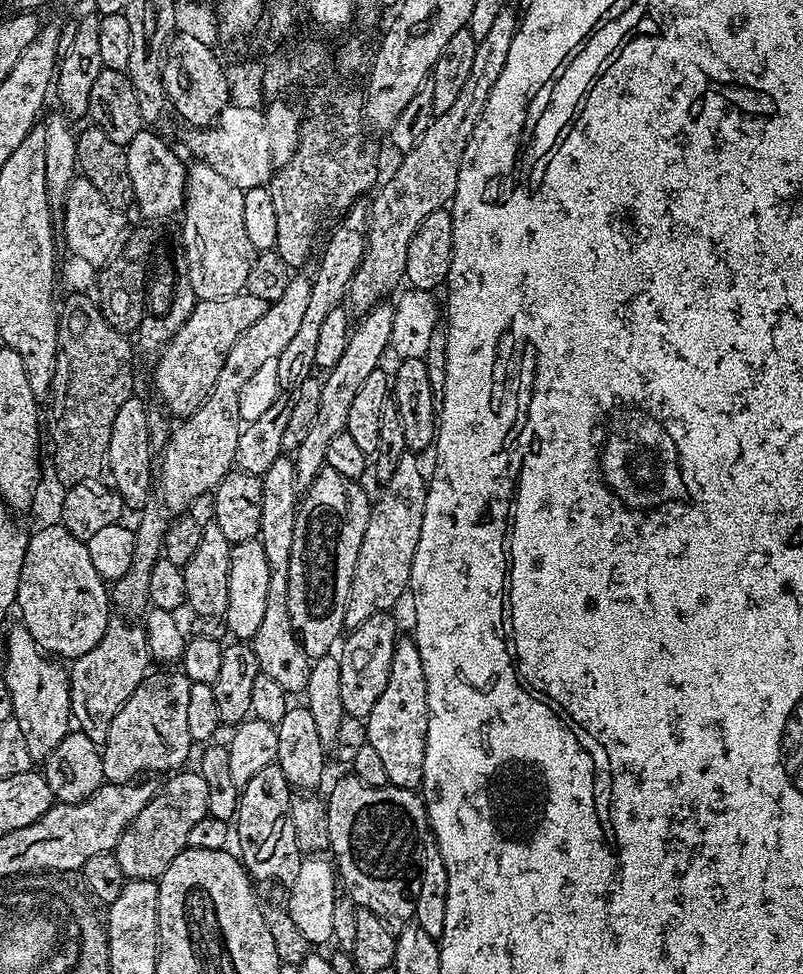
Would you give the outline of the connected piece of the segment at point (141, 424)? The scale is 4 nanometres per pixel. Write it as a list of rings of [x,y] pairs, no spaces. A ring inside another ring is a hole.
[[[134,394],[122,406],[118,406],[118,414],[114,418],[114,430],[110,430],[110,446],[108,447],[108,463],[106,465],[107,475],[112,475],[110,479],[111,487],[116,489],[116,493],[124,499],[125,505],[129,509],[143,509],[154,496],[154,449],[151,444],[150,431],[147,430],[147,416],[149,414],[149,405],[144,405],[139,400],[139,395]]]

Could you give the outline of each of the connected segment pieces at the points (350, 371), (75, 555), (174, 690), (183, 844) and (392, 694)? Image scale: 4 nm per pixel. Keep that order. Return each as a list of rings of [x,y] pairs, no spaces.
[[[381,302],[363,313],[359,317],[360,325],[357,323],[351,329],[348,345],[342,353],[342,358],[339,358],[338,364],[329,369],[323,377],[320,385],[322,399],[318,405],[318,415],[310,431],[306,433],[306,439],[296,447],[294,453],[297,489],[307,490],[314,482],[316,475],[325,468],[324,459],[326,450],[330,447],[330,440],[338,438],[338,434],[346,431],[346,414],[350,414],[350,406],[358,395],[358,389],[362,386],[362,382],[366,382],[369,374],[374,374],[374,370],[381,367],[380,359],[383,358],[384,351],[386,353],[389,351],[392,343],[392,327],[394,326],[392,310],[391,303]]]
[[[59,522],[48,524],[29,535],[26,558],[22,562],[22,574],[18,578],[18,594],[15,607],[20,608],[22,627],[30,632],[30,638],[40,647],[40,651],[64,662],[76,660],[82,654],[94,650],[102,642],[102,634],[110,619],[110,592],[106,581],[94,570],[90,562],[90,550],[85,541],[74,538]]]
[[[180,670],[160,671],[164,672],[153,671],[144,677],[138,690],[126,698],[126,706],[114,714],[114,722],[110,722],[100,754],[107,783],[130,784],[145,774],[152,774],[148,772],[172,774],[187,765],[184,763],[194,748],[188,728],[188,703],[193,682]]]
[[[180,770],[169,775],[164,788],[162,784],[152,800],[142,806],[142,814],[126,826],[114,850],[125,878],[159,881],[160,876],[166,874],[166,866],[170,866],[181,850],[188,847],[186,838],[190,835],[190,829],[208,815],[206,781],[199,771],[188,771]]]
[[[397,639],[396,657],[382,698],[366,717],[368,742],[380,756],[389,785],[394,788],[419,789],[424,782],[424,755],[428,729],[426,674],[415,639]]]

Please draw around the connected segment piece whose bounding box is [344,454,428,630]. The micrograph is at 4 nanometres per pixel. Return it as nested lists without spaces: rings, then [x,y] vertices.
[[[406,454],[394,466],[394,474],[383,481],[380,497],[375,497],[372,513],[366,522],[366,534],[362,534],[362,550],[358,550],[358,562],[354,566],[354,582],[350,586],[350,598],[346,606],[345,629],[362,626],[366,618],[374,618],[379,612],[392,612],[400,595],[409,591],[410,570],[414,562],[414,550],[418,550],[418,538],[422,534],[422,518],[426,514],[428,480],[420,469],[421,457]]]

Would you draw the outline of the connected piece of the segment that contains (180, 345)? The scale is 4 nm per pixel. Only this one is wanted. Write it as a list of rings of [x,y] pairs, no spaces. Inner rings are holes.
[[[247,290],[236,296],[196,301],[185,324],[156,360],[160,360],[156,364],[156,388],[164,399],[163,407],[173,417],[190,416],[202,406],[202,402],[206,402],[210,390],[214,390],[214,382],[218,382],[218,373],[222,370],[222,362],[226,362],[226,354],[230,354],[230,346],[234,346],[242,330],[254,326],[254,322],[266,314],[268,306],[269,301],[254,298]]]

